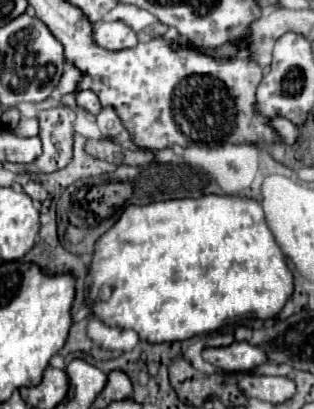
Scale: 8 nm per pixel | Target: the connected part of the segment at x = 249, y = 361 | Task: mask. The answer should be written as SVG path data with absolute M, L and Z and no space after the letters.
M233 342L229 346L205 348L203 360L225 372L235 372L235 370L251 370L255 366L261 366L267 358L265 352L261 352L257 346L251 346L249 342Z

